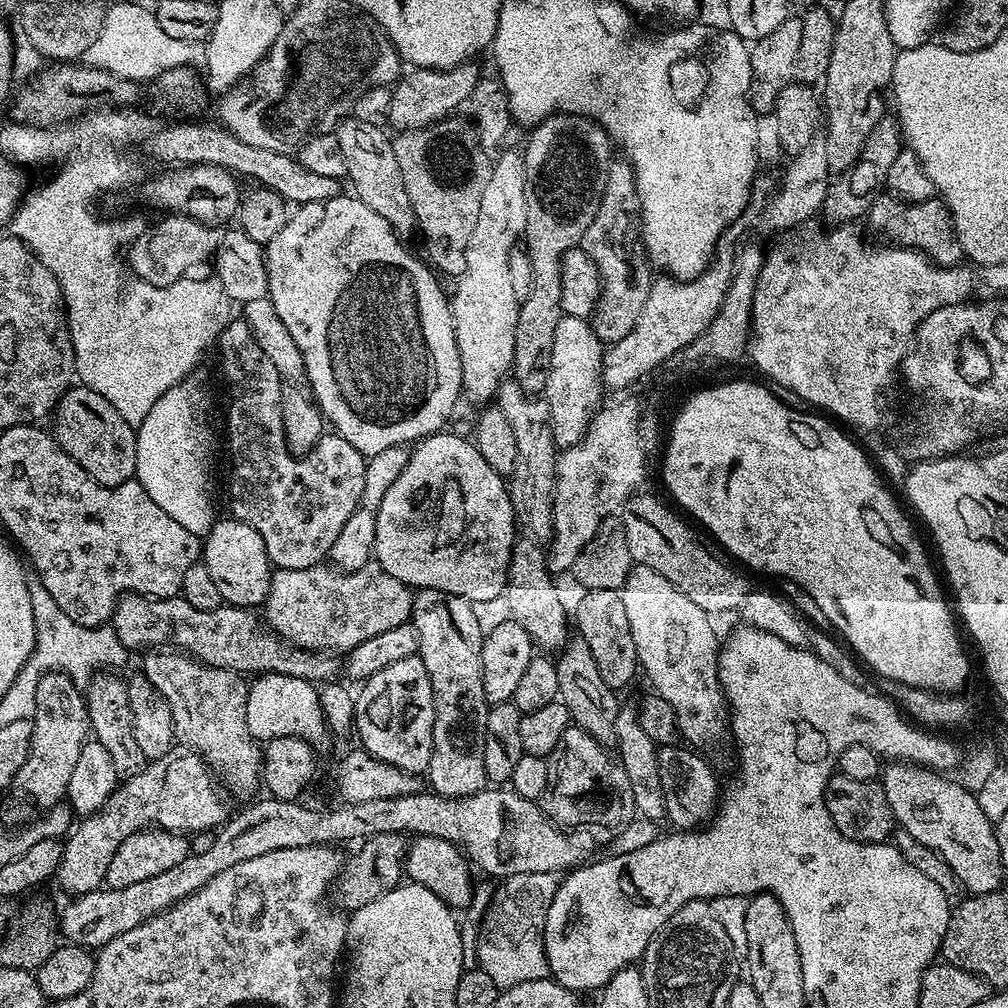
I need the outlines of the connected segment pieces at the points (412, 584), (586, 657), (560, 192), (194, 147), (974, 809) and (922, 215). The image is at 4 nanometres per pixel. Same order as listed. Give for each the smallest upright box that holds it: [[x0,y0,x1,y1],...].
[[372,430,518,602],[555,635,621,745],[510,114,614,394],[143,124,342,206],[882,762,1006,896],[866,194,965,268]]

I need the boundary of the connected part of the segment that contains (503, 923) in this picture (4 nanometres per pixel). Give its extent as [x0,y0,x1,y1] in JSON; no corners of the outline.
[475,872,561,990]

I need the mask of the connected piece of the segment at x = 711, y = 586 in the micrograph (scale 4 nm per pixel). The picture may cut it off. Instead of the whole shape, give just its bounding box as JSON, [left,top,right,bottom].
[622,494,750,614]

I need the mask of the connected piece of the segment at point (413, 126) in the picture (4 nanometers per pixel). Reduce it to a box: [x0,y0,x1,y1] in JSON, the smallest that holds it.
[388,62,482,133]

